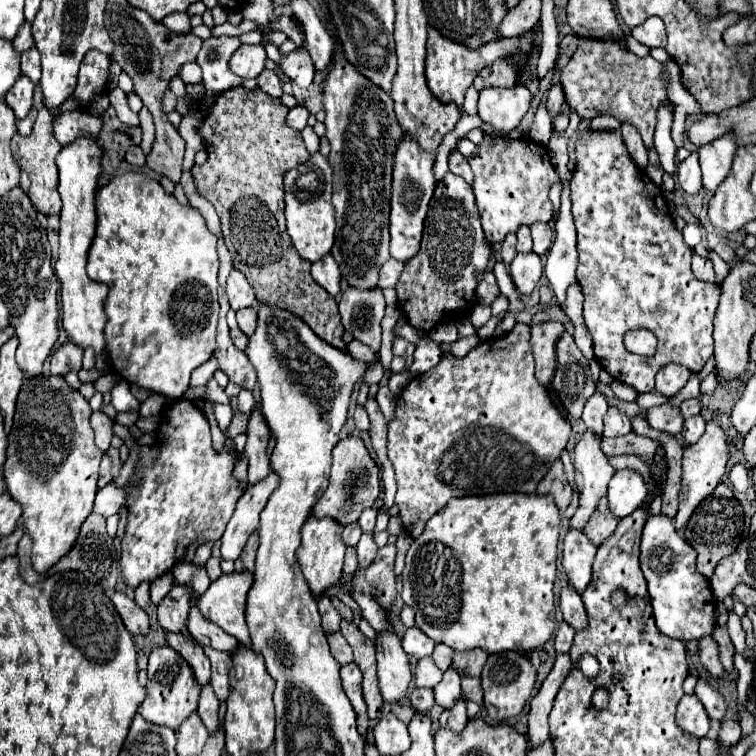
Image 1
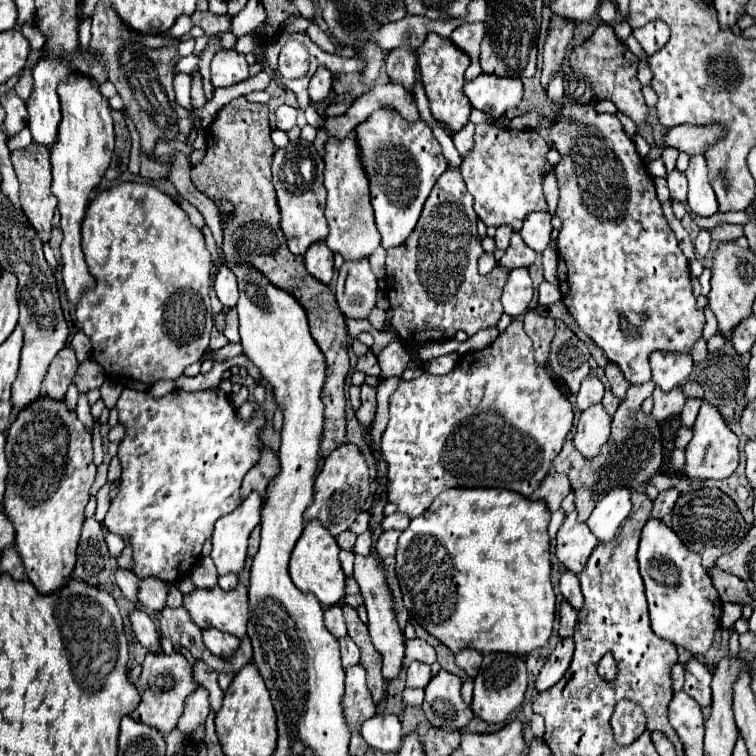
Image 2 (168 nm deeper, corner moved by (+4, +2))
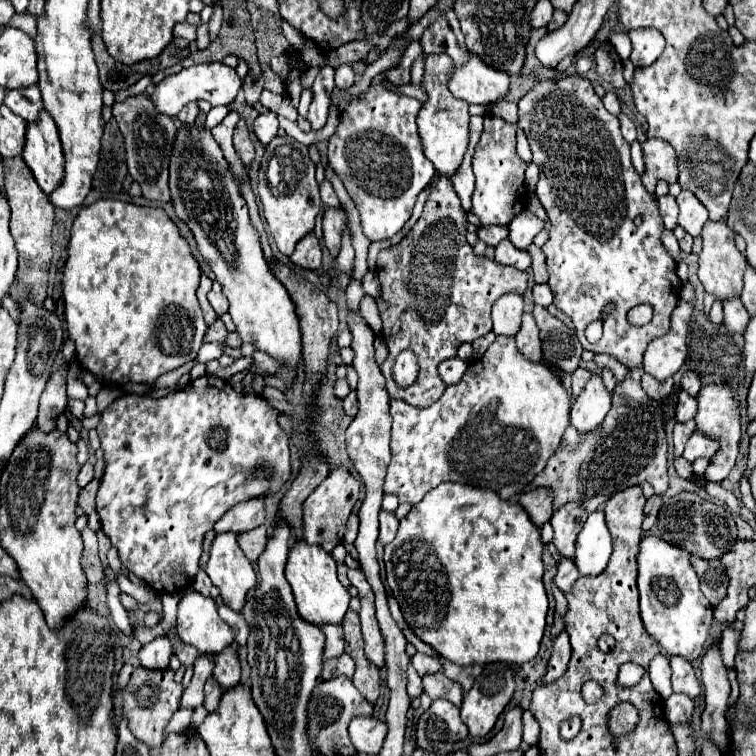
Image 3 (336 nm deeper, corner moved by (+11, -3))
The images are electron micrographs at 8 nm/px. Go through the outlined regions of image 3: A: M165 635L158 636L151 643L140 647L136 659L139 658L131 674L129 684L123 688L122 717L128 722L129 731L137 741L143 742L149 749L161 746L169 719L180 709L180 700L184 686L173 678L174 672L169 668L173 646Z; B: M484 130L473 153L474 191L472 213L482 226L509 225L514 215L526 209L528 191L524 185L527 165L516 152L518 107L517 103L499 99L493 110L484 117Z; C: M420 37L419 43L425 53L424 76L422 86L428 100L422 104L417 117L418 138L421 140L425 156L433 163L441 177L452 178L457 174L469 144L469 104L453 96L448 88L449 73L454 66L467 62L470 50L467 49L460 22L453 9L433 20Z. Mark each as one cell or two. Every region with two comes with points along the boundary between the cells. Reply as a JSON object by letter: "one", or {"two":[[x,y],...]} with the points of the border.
{"A":{"two":[[138,664],[149,669],[168,668]]},"B":{"two":[[493,110],[507,121],[517,125]]},"C":{"two":[[426,55],[444,52],[454,65]]}}

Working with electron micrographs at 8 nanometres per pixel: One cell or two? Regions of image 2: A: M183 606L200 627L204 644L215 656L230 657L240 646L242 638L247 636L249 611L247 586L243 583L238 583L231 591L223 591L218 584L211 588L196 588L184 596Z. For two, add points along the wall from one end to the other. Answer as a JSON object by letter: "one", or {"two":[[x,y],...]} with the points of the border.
{"A":{"two":[[201,630],[203,628],[215,627],[241,639]]}}

